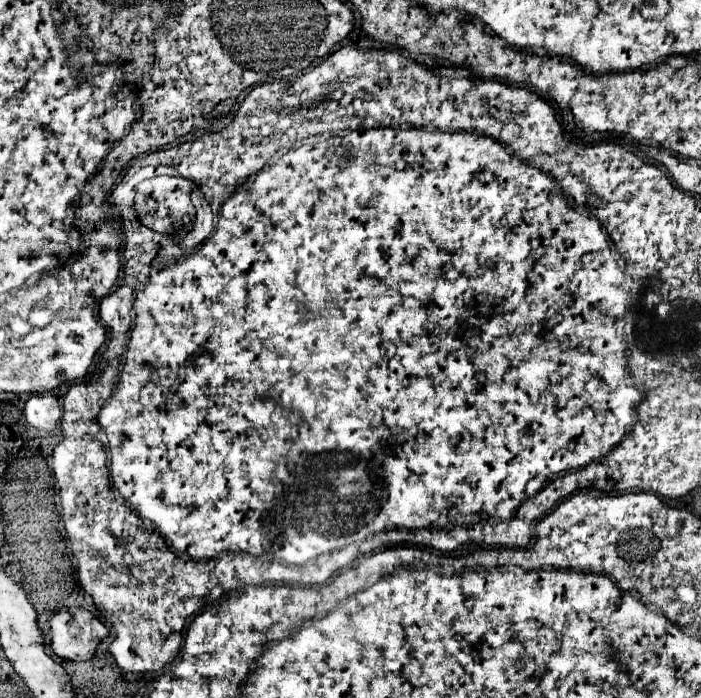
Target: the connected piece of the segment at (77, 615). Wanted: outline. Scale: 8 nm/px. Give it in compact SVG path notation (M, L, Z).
M84 608L60 610L50 618L50 646L60 658L86 662L96 654L98 644L108 636L108 628Z

